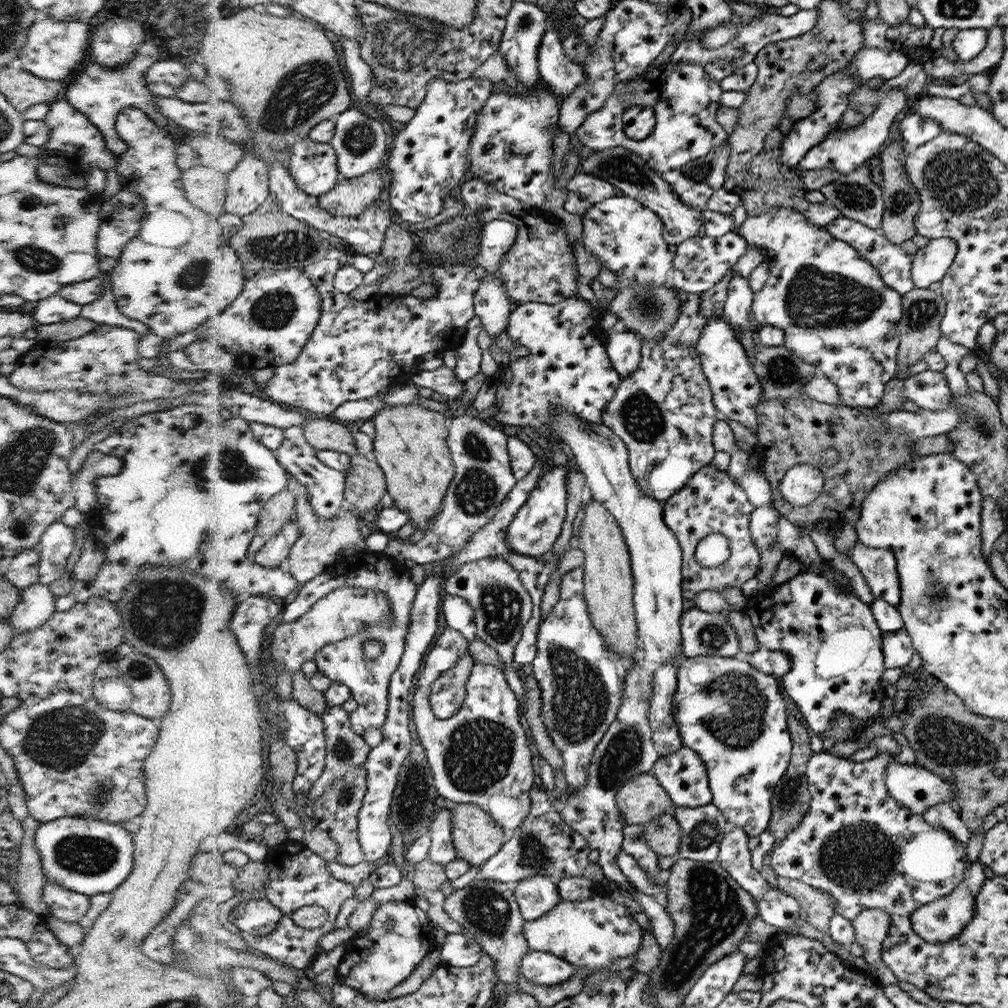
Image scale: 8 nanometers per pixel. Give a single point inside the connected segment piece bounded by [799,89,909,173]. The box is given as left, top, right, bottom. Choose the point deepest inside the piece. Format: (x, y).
(845, 150)

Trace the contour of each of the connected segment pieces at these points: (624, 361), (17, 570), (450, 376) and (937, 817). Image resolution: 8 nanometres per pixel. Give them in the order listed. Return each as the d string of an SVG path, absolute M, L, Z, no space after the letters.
M627 330L614 333L607 339L609 357L622 379L636 372L641 361L641 343L639 334Z
M37 547L27 548L14 557L10 562L4 577L8 579L19 591L39 582L38 564L40 551Z
M445 365L438 370L428 370L424 366L418 374L412 376L412 382L443 394L448 400L459 399L464 388L464 382L458 380L455 369L450 369Z
M938 803L926 810L924 817L926 822L946 829L954 838L958 839L959 843L966 845L971 837L971 832L959 813L957 804Z

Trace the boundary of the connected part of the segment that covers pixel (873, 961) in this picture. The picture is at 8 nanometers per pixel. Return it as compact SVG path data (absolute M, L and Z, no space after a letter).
M879 908L863 910L851 921L855 928L855 942L864 948L863 957L870 965L870 974L883 984L898 985L898 978L890 972L881 957L881 948L891 927L888 911Z

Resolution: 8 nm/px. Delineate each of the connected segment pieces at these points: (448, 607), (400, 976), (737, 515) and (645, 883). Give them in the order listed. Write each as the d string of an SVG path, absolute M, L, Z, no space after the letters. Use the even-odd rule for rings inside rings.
M446 595L443 612L450 628L458 630L464 638L468 638L470 641L477 637L474 609L462 597Z
M392 900L387 902L378 909L368 932L349 937L345 949L344 964L338 968L339 982L360 991L362 995L366 995L374 1001L389 1001L394 989L408 981L431 953L431 950L438 948L438 940L436 928L432 925L427 910L424 910L416 900ZM390 918L395 922L394 927L388 925Z
M711 464L705 466L705 468L698 470L690 477L688 484L683 489L668 499L668 501L662 503L665 524L670 527L670 530L673 530L673 534L677 536L678 542L681 544L681 549L684 551L684 554L682 554L684 565L681 566L681 572L684 576L682 588L688 605L703 590L714 590L722 594L727 586L740 588L746 580L755 578L758 575L761 565L761 554L760 550L754 545L754 541L752 541L752 535L750 535L750 518L752 518L752 512L754 512L755 507L749 502L744 487L734 477L731 477L730 474L726 471L716 469ZM710 534L722 534L730 542L730 557L725 567L717 568L716 570L710 570L700 565L695 558L696 545L698 545L700 540L703 540Z
M623 850L616 855L616 864L622 871L622 874L627 878L627 881L633 884L637 892L641 892L643 895L653 896L666 908L668 898L666 898L665 884L656 888L651 883L649 876L641 869L638 861L633 856L626 854Z

